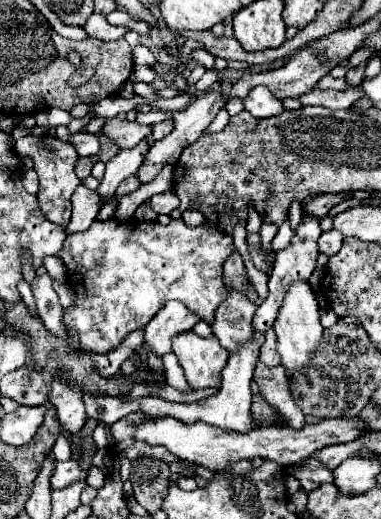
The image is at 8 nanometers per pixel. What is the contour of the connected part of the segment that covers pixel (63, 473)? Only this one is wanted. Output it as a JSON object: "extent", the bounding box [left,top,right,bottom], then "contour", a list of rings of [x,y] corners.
{"extent":[50,459,90,489],"contour":[[[70,459],[70,461],[64,461],[64,463],[56,461],[56,469],[54,469],[54,475],[52,475],[52,479],[50,479],[52,489],[68,487],[68,485],[72,485],[74,481],[86,481],[90,467],[88,467],[88,469],[82,469],[80,463],[82,463],[82,459],[78,459],[78,461]]]}

